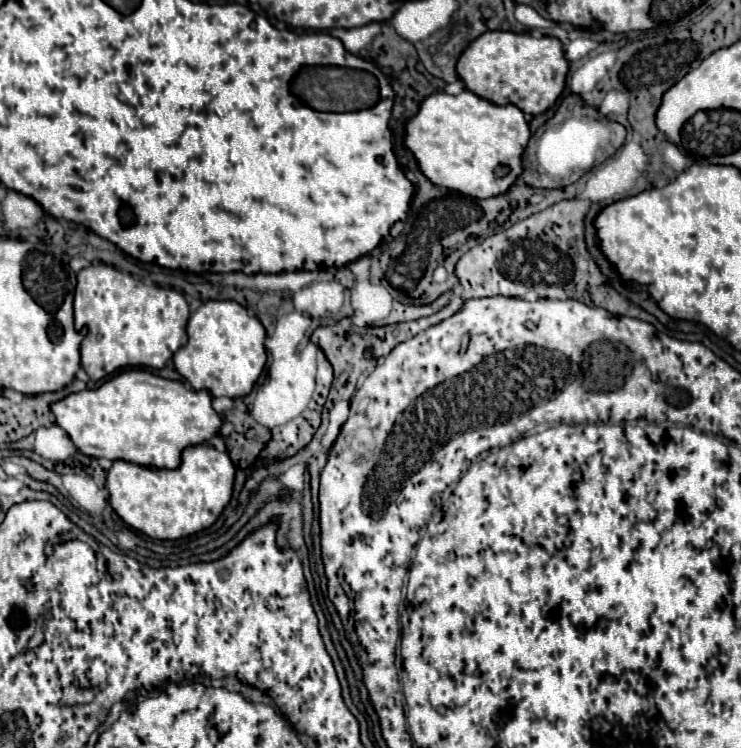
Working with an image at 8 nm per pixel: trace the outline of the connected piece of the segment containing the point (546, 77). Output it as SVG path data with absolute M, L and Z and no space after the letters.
M488 31L480 35L458 59L456 71L460 79L466 83L466 89L496 103L496 105L516 105L528 115L540 115L548 111L560 93L566 87L566 75L568 75L570 63L564 57L562 43L556 37L534 37L530 33L510 33L510 31Z

